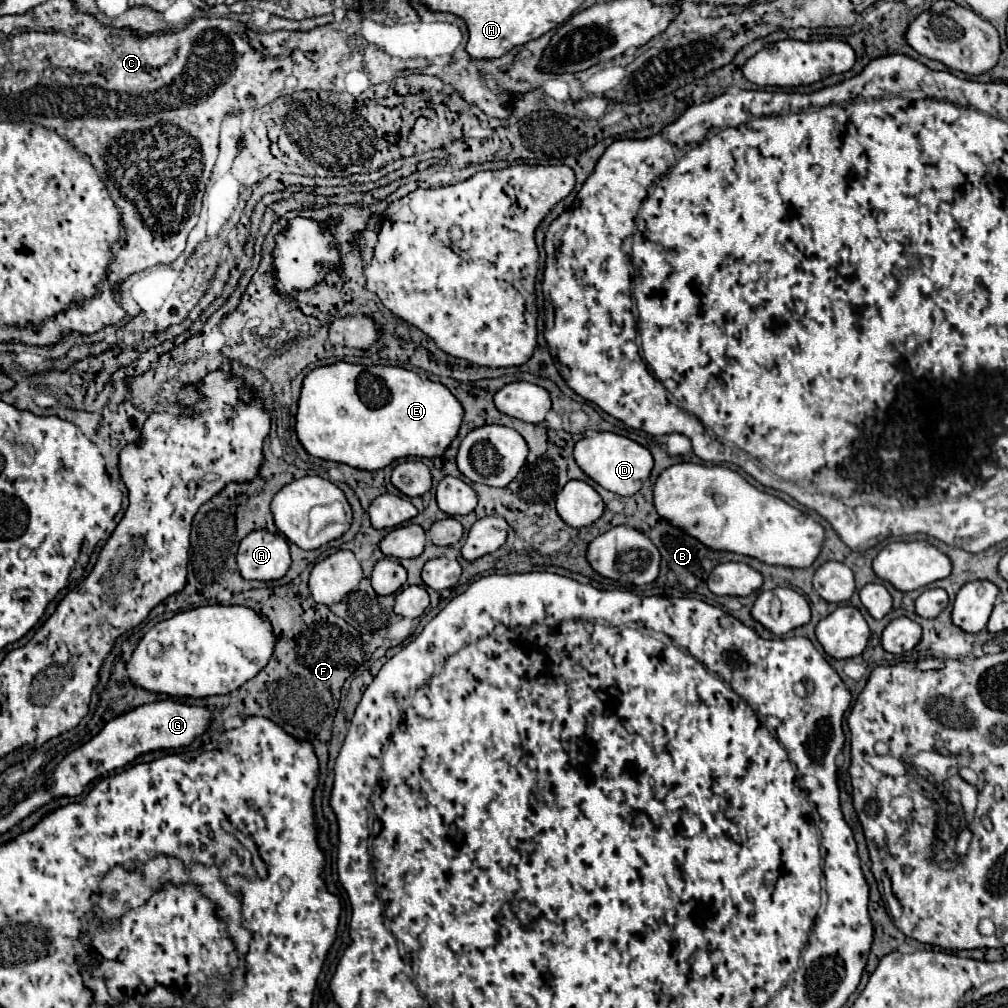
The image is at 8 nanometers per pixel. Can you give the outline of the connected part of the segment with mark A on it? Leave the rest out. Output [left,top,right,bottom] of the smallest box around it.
[238,532,290,582]

